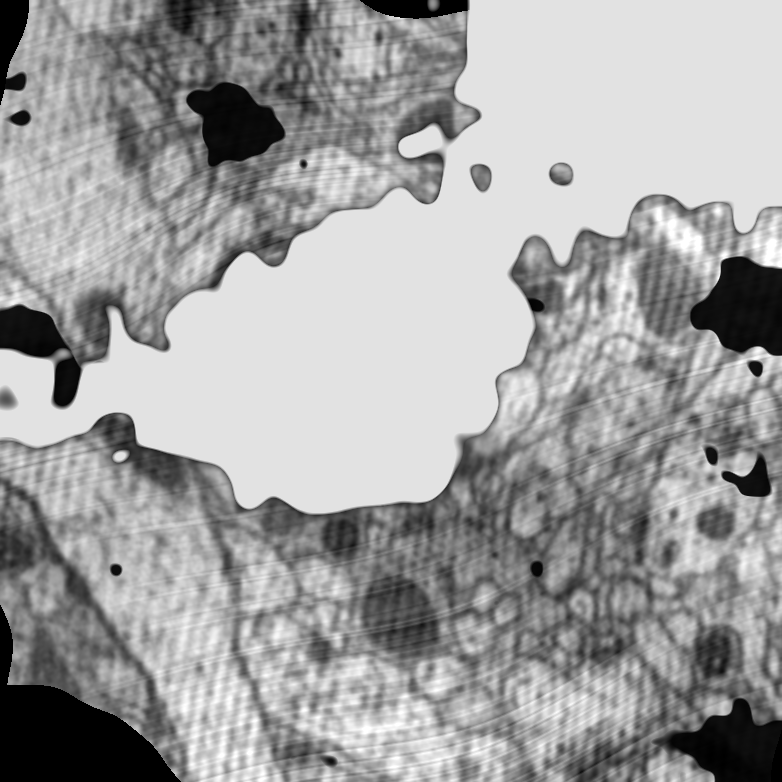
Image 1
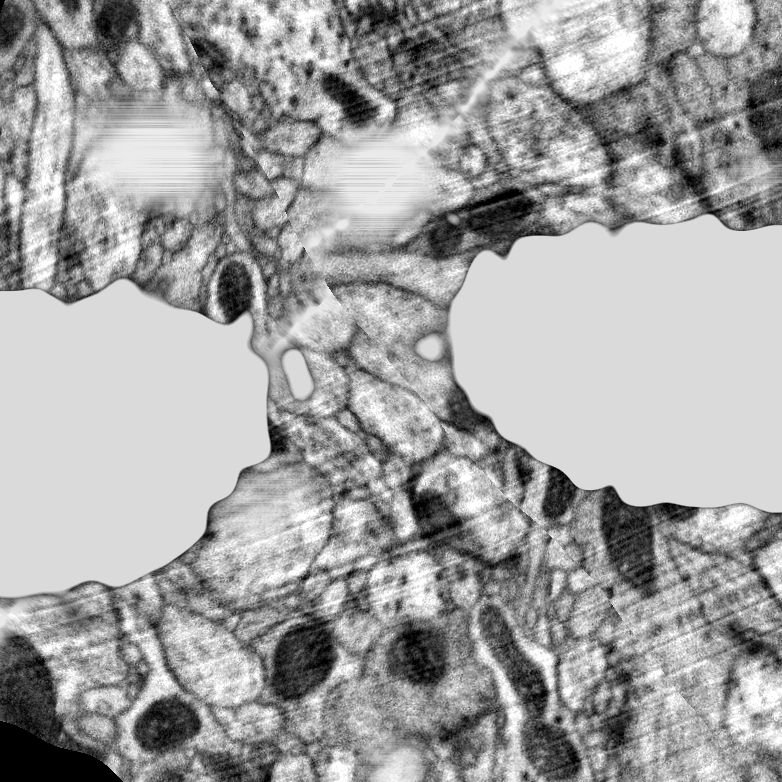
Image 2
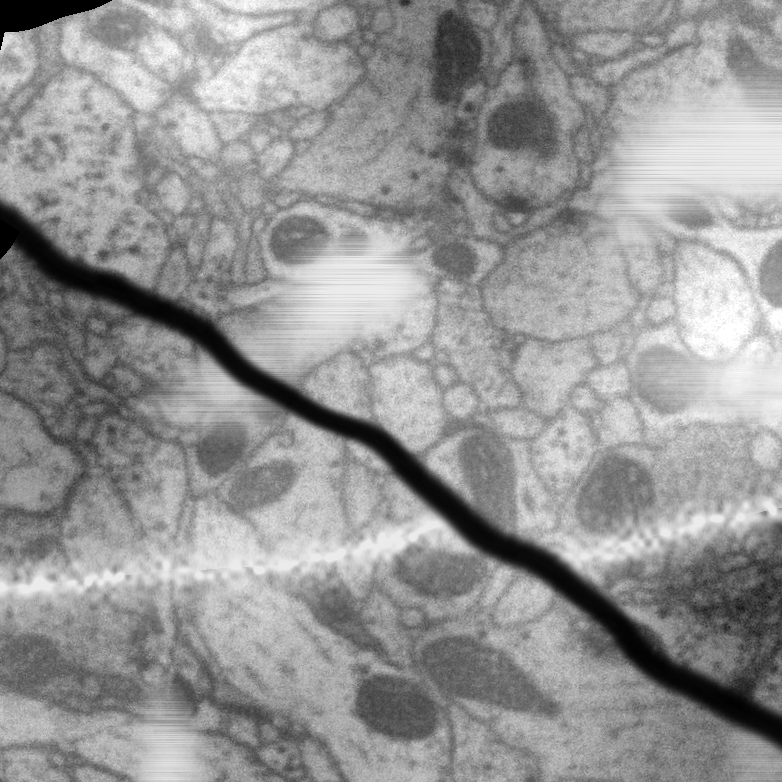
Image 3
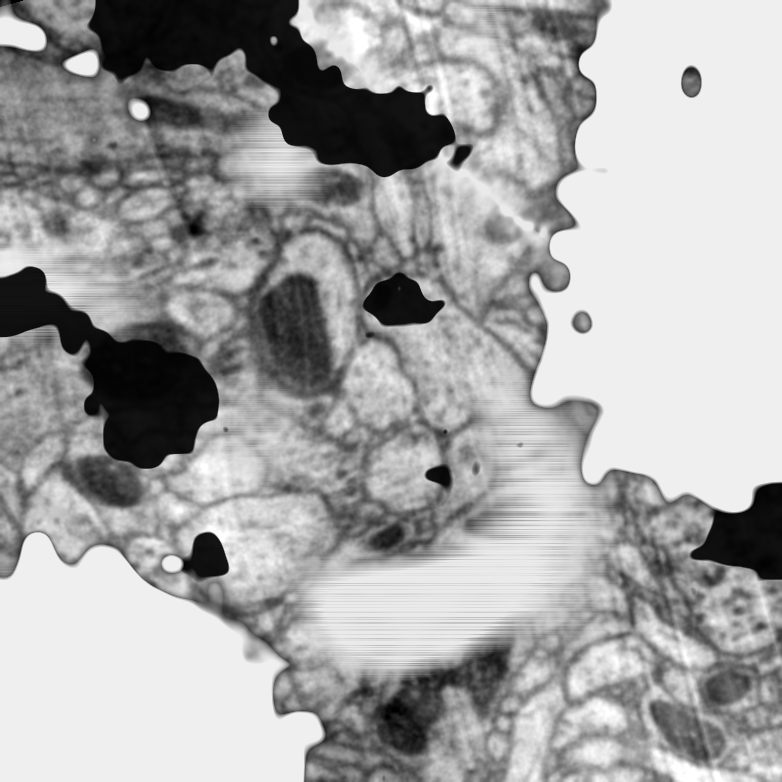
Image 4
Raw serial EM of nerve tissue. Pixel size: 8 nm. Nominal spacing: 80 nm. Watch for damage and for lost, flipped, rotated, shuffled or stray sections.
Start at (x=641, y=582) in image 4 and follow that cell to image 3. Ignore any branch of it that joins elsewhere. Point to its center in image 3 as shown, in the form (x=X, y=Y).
(x=176, y=197)

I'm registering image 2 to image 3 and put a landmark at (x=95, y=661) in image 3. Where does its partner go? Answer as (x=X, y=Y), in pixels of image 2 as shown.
(x=757, y=170)

